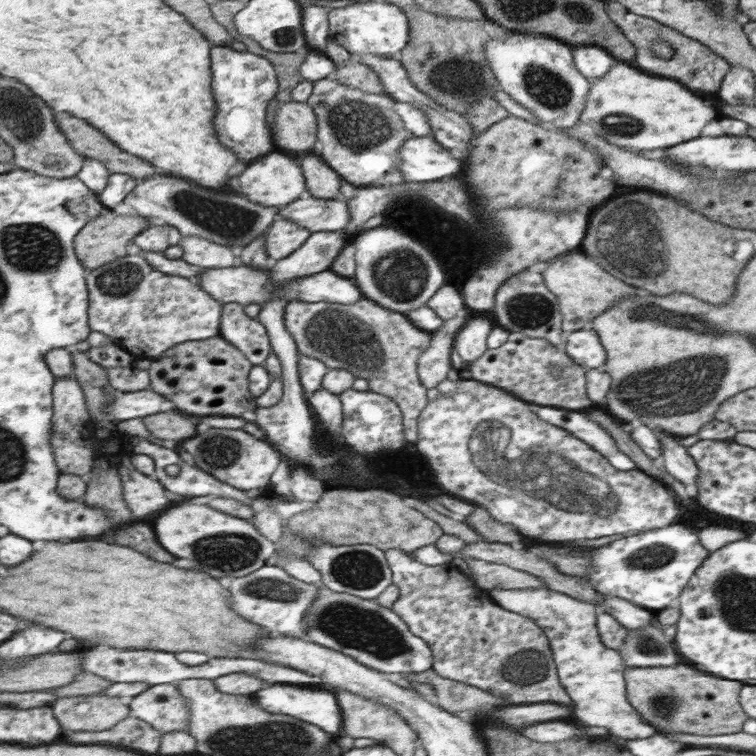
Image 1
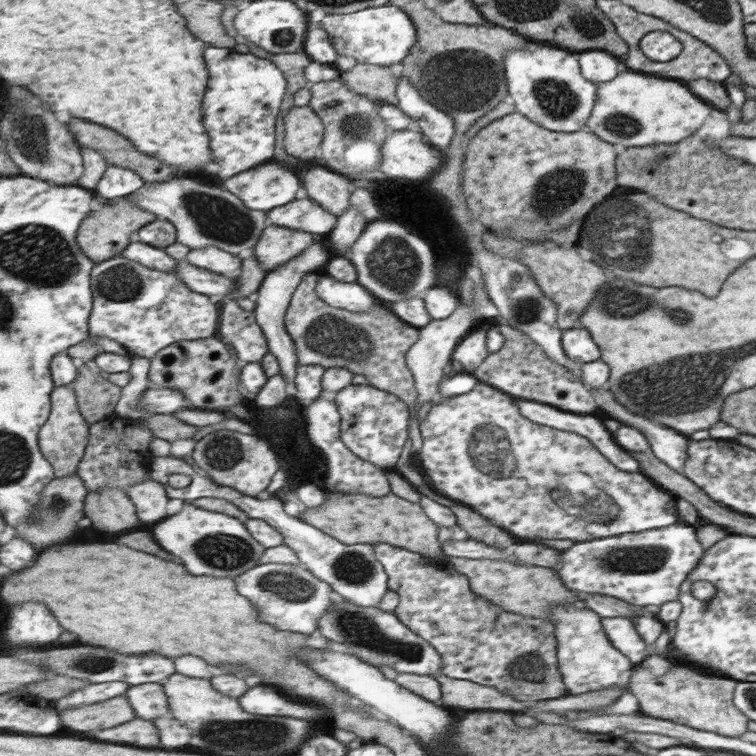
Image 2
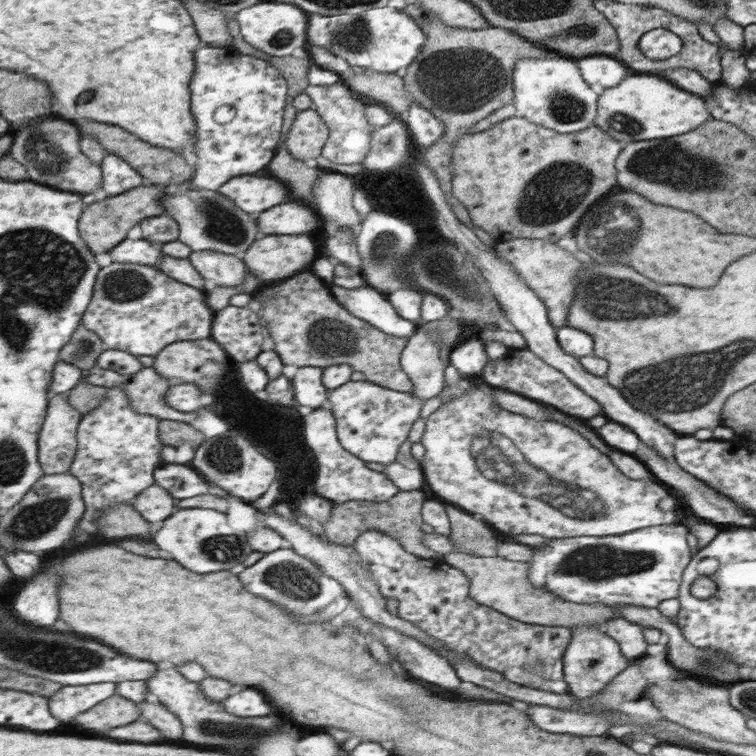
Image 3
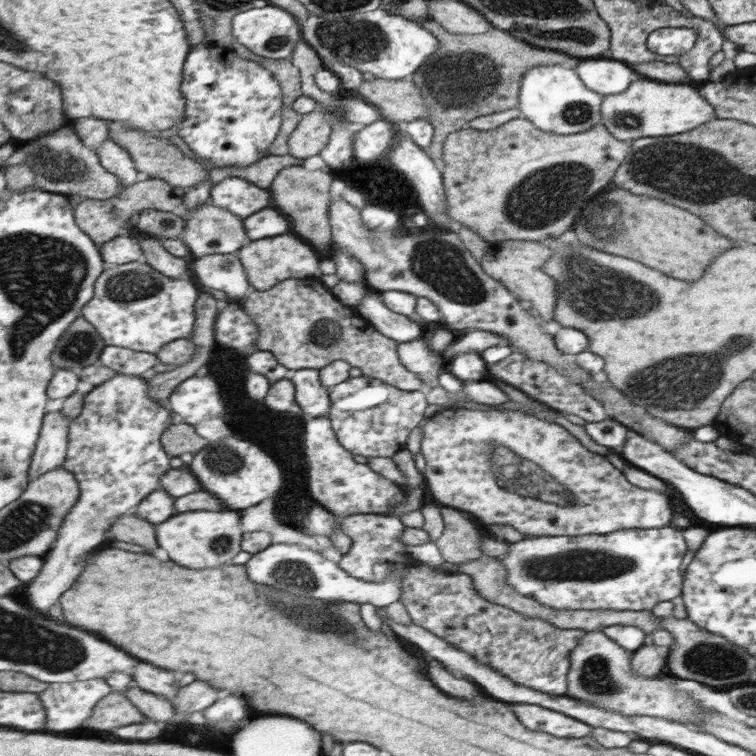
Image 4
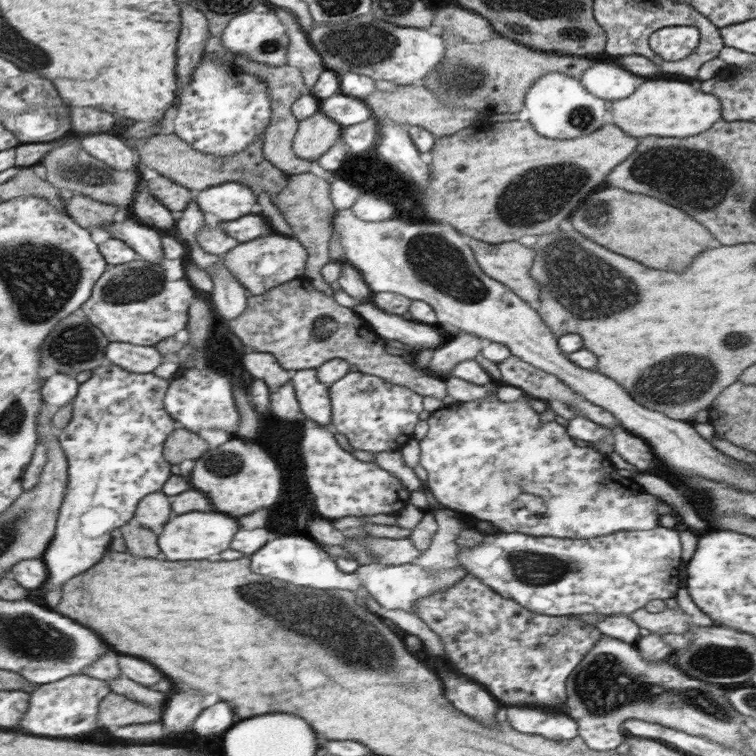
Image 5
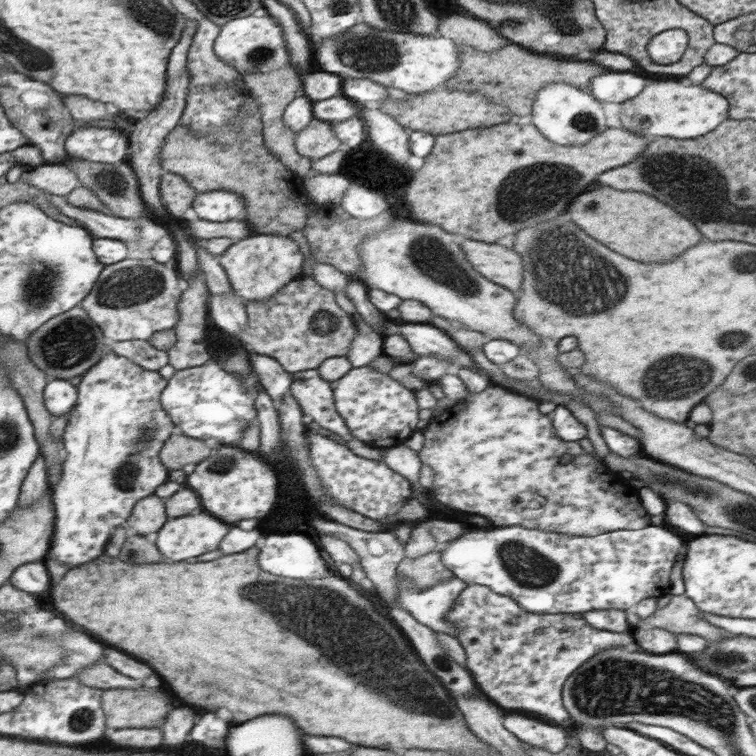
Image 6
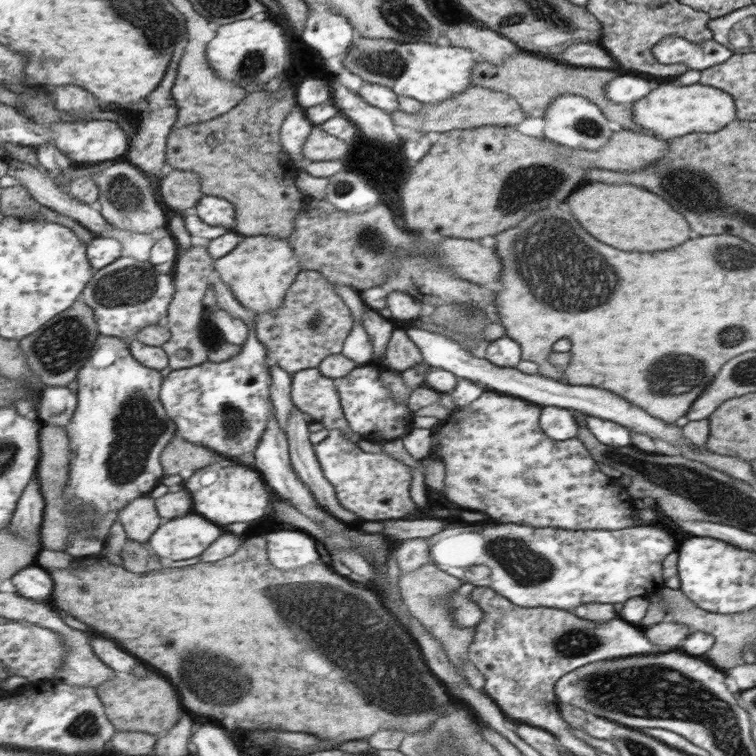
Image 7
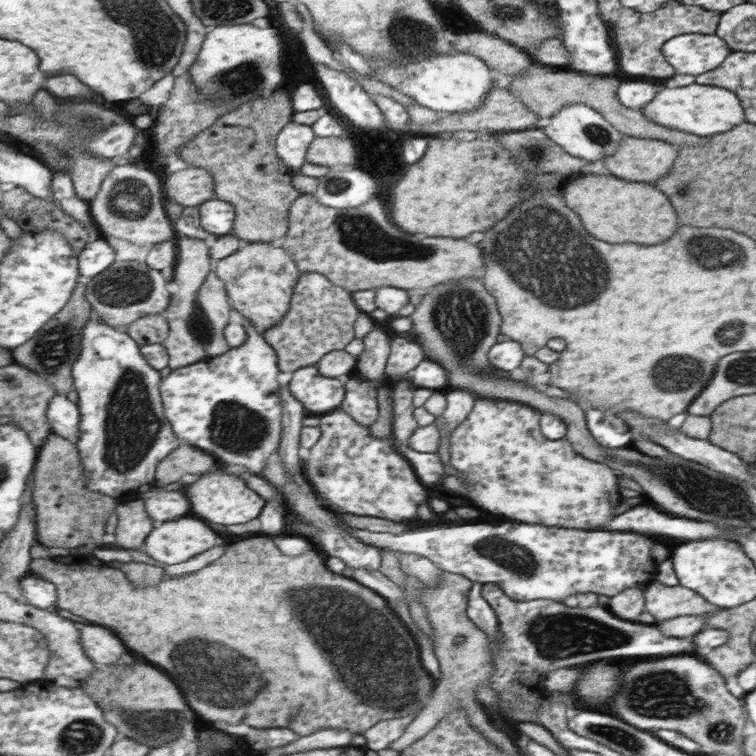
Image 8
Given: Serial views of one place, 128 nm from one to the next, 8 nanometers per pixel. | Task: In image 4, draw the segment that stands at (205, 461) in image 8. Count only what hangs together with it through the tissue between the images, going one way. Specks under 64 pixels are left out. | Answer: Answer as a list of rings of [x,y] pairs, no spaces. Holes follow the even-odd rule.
[[[186,423],[172,424],[163,433],[164,448],[170,456],[182,456],[184,452],[197,453],[208,444],[206,438],[201,437],[194,430],[193,425]]]

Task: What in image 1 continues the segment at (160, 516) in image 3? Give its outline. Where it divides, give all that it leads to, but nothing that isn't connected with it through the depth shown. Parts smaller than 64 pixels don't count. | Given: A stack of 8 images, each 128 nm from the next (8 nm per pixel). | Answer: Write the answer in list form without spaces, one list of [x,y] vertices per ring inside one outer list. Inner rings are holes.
[[[131,457],[120,458],[117,471],[122,481],[124,501],[132,510],[134,518],[156,516],[158,512],[168,510],[170,500],[158,480],[152,480],[134,468]]]

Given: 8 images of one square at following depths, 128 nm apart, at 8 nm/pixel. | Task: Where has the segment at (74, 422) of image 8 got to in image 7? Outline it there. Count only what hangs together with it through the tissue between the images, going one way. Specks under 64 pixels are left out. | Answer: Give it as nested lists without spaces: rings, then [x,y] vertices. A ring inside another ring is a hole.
[[[48,386],[43,392],[43,400],[36,416],[45,425],[58,425],[68,427],[79,406],[79,393],[74,393],[67,386]]]

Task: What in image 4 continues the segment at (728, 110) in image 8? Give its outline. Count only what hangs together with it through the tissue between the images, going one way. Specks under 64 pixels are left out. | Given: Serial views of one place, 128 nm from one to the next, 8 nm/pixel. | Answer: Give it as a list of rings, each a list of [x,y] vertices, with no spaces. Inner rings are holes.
[[[646,78],[644,80],[636,80],[624,92],[604,97],[604,125],[616,138],[629,141],[637,138],[646,138],[646,136],[674,136],[690,132],[690,130],[698,128],[700,124],[715,118],[714,108],[698,94],[698,90],[696,85],[688,83],[664,84],[664,82],[656,82]]]

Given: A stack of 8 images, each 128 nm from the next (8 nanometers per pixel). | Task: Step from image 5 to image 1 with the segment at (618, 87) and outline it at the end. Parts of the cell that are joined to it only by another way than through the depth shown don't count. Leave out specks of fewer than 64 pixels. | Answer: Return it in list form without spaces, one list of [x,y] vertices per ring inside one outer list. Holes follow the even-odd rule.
[[[576,45],[572,48],[576,68],[589,80],[602,78],[618,62],[608,51],[598,46]]]

